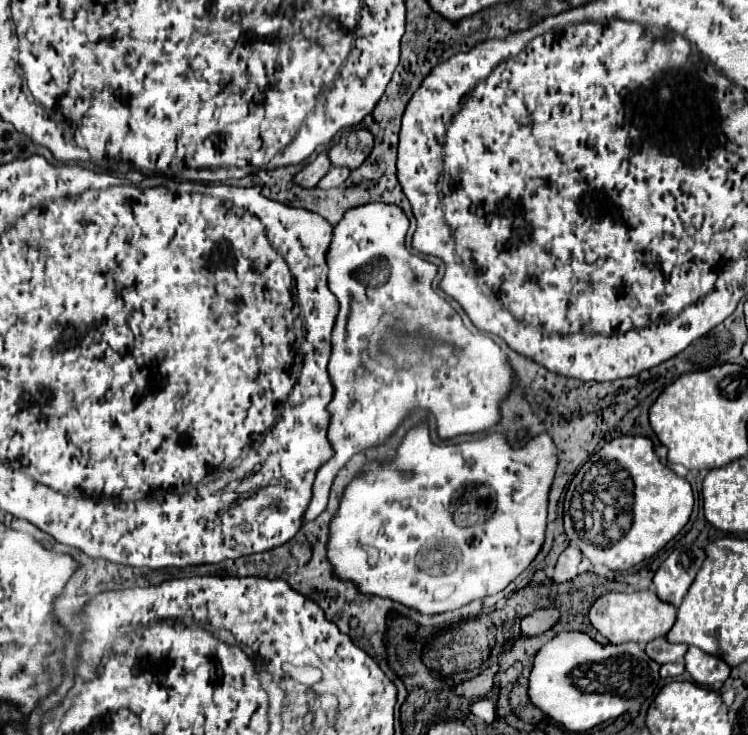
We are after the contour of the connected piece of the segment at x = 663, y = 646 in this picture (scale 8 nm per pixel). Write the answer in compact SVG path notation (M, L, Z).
M658 637L658 639L654 639L654 641L650 641L646 645L648 657L654 659L654 661L658 661L660 665L682 659L684 653L686 653L686 649L688 649L686 645L674 645L674 643L666 641L666 637Z

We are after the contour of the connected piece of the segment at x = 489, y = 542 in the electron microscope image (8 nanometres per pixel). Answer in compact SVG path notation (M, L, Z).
M422 421L420 425L412 427L404 435L404 439L398 445L396 455L392 459L367 463L362 471L356 475L356 479L352 479L348 483L344 489L338 512L331 520L330 535L328 535L328 543L326 543L326 553L328 553L326 557L328 557L328 563L332 565L334 577L348 581L348 583L354 583L358 593L362 593L362 595L376 595L382 599L390 599L390 601L400 603L408 609L416 609L422 615L438 615L438 613L460 609L460 607L468 605L470 601L500 593L536 559L536 555L540 553L540 549L544 545L544 533L546 533L546 525L548 525L548 495L550 495L552 481L556 477L556 467L558 467L558 449L554 445L552 435L550 433L536 433L524 445L520 445L516 449L508 443L504 433L490 433L486 437L474 439L472 443L452 445L448 449L448 453L444 447L450 447L450 445L434 445L430 441L430 425L428 425L428 421Z

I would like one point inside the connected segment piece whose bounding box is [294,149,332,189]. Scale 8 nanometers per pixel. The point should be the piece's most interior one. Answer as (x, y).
(314, 171)

